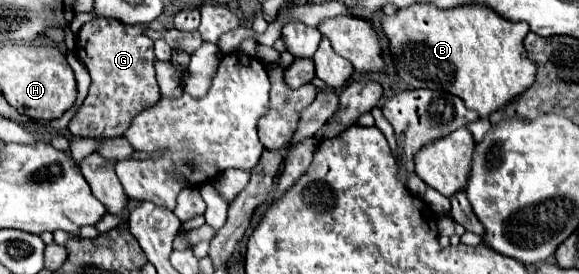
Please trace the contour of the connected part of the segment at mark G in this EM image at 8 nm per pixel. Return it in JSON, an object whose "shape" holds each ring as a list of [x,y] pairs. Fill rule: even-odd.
{"shape":[[[98,17],[76,35],[76,55],[88,67],[92,85],[68,129],[76,137],[122,137],[132,119],[160,99],[154,75],[154,41],[146,37],[148,23],[124,25],[116,19]]]}

